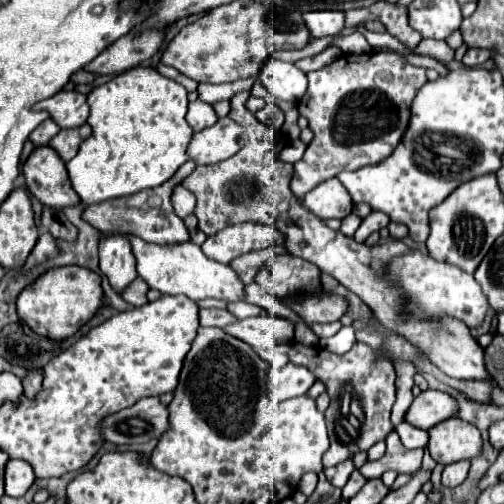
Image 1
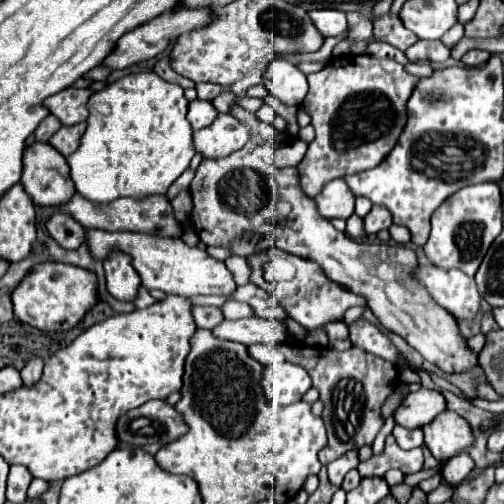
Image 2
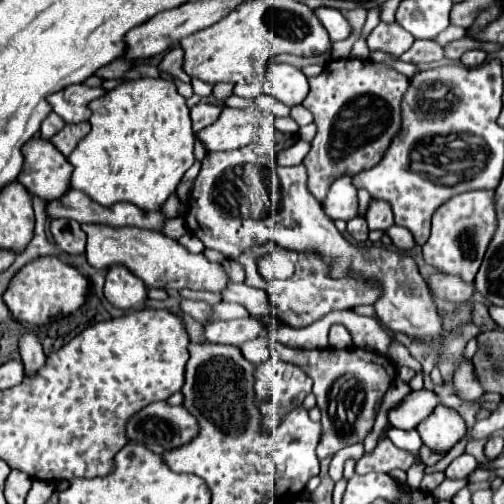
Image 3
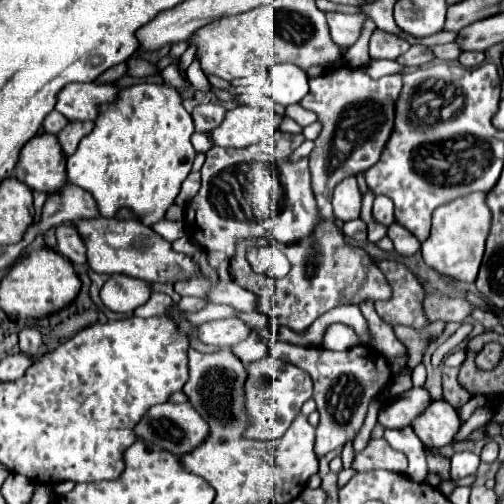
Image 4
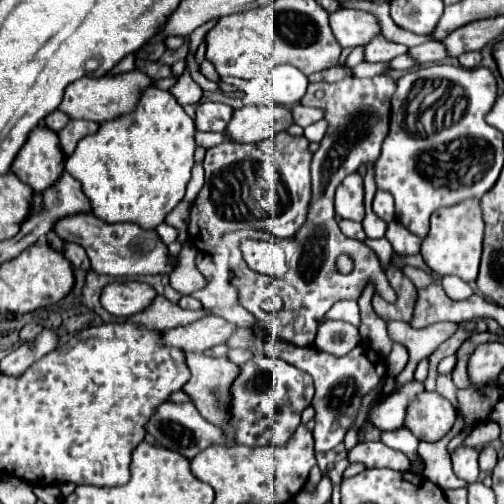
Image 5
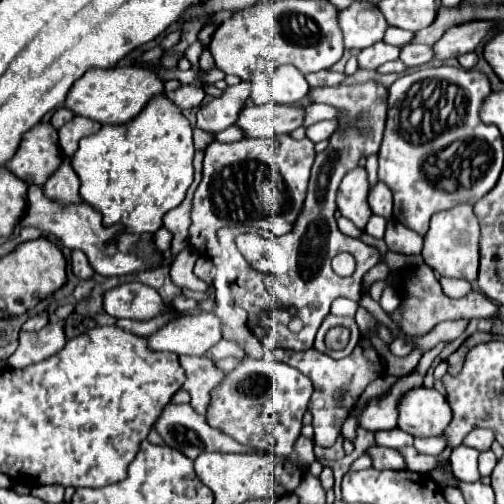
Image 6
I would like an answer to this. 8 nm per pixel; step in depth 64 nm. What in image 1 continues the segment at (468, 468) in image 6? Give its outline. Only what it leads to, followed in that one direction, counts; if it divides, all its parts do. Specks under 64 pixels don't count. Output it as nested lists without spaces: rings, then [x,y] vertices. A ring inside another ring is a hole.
[[[462,460],[462,462],[456,462],[456,464],[448,464],[444,468],[444,472],[442,472],[442,486],[454,488],[454,486],[462,484],[466,474],[468,474],[468,468],[470,468],[468,460]]]

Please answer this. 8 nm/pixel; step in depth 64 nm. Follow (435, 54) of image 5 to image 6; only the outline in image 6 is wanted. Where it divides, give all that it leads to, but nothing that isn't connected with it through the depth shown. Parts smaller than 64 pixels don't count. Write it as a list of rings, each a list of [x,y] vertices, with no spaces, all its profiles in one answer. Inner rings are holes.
[[[410,44],[410,46],[404,46],[402,52],[400,52],[400,60],[408,68],[418,68],[418,66],[422,66],[426,62],[432,62],[434,60],[432,46],[426,46],[426,44]]]

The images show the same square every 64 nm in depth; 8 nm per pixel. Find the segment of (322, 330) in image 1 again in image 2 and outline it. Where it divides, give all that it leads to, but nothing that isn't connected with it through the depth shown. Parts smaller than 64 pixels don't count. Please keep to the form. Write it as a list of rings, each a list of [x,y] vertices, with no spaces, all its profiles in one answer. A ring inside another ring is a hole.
[[[330,322],[330,324],[324,326],[324,330],[326,330],[326,334],[328,334],[330,340],[334,340],[334,338],[346,338],[348,336],[348,326],[344,322]]]

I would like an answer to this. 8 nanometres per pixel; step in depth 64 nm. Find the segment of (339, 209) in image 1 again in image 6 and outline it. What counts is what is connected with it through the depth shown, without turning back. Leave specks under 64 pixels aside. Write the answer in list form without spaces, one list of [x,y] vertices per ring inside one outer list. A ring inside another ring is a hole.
[[[356,168],[348,172],[338,188],[336,204],[344,218],[352,220],[358,228],[364,228],[370,218],[370,206],[368,206],[368,180],[366,170]]]

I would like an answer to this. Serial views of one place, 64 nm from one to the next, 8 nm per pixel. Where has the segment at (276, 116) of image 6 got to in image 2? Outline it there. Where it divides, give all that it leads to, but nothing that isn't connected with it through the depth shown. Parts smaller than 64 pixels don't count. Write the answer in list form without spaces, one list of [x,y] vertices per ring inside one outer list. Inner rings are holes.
[[[218,114],[212,126],[194,132],[194,150],[202,158],[218,160],[240,150],[250,140],[246,124],[236,120],[232,114]]]

